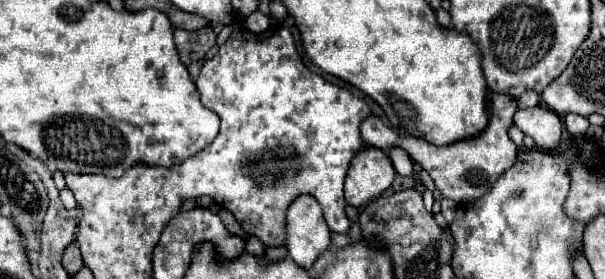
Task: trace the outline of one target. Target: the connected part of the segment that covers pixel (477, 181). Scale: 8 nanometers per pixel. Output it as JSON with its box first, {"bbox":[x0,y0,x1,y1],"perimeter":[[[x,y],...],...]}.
{"bbox":[361,94,517,202],"perimeter":[[[491,94],[489,100],[491,100],[491,116],[489,116],[487,130],[479,138],[461,140],[461,142],[455,142],[449,146],[433,146],[433,144],[425,142],[423,138],[397,134],[391,128],[387,128],[377,116],[371,116],[361,124],[361,134],[363,134],[363,140],[373,148],[381,148],[381,150],[389,150],[393,146],[403,148],[415,164],[419,164],[423,170],[429,172],[429,176],[435,182],[435,188],[445,198],[455,200],[455,202],[475,200],[475,198],[481,198],[483,194],[487,194],[491,184],[495,184],[497,178],[507,168],[511,168],[517,158],[517,146],[509,138],[509,126],[513,124],[513,114],[517,110],[517,102],[505,94]]]}

